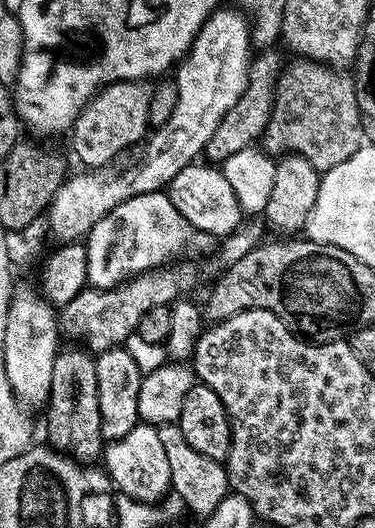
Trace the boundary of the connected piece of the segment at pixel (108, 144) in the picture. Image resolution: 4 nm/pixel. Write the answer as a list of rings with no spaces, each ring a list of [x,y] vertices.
[[[148,80],[111,82],[108,86],[100,87],[100,91],[80,110],[70,131],[72,150],[81,162],[81,167],[107,167],[122,148],[145,141],[150,130],[148,113],[152,88],[153,83]]]

